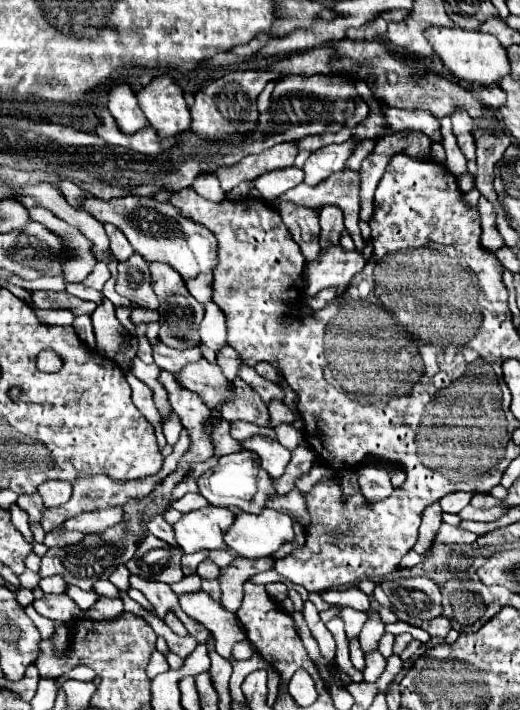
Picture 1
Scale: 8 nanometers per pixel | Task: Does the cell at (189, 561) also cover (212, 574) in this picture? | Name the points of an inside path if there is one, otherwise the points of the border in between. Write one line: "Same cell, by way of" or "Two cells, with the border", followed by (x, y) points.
Two cells, with the border (197, 573), (197, 567), (204, 560), (209, 559)

